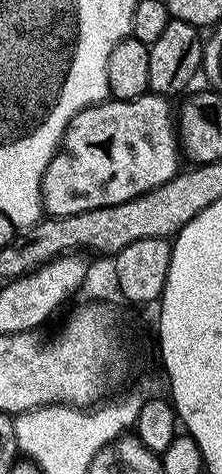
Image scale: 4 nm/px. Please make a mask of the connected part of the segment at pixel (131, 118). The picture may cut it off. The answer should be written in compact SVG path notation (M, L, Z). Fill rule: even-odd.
M146 93L135 97L134 99L114 99L110 98L104 103L97 103L93 107L83 109L78 113L72 121L67 125L65 135L61 139L61 145L57 148L57 152L53 154L53 159L47 165L47 169L43 173L43 181L41 182L41 206L50 216L74 215L75 213L87 213L91 209L99 209L100 207L110 207L111 205L119 205L123 201L131 201L140 195L146 195L149 191L155 189L171 181L177 175L179 168L182 166L182 152L179 150L179 132L175 126L175 111L169 108L170 100L163 95L154 95Z

